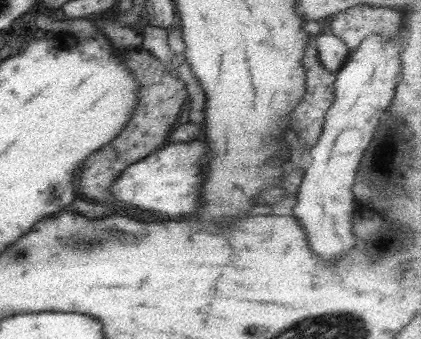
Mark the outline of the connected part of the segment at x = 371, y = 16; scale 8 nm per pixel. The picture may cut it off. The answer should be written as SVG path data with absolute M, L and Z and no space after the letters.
M350 6L331 16L329 28L331 34L340 38L349 49L355 49L362 38L370 34L395 38L401 32L401 12L391 8L373 8L373 6Z

